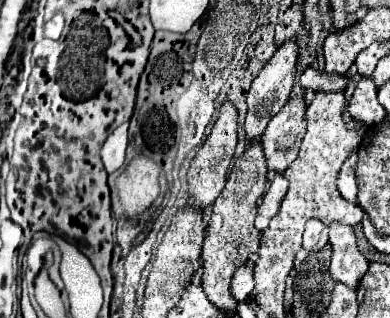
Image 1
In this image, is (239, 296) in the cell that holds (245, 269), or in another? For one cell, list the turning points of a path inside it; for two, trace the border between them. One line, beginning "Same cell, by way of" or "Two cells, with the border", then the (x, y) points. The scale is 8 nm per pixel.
Same cell, by way of (241, 283)

